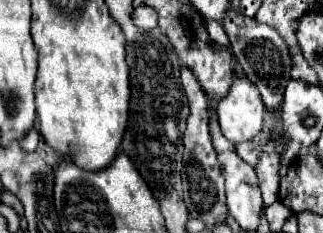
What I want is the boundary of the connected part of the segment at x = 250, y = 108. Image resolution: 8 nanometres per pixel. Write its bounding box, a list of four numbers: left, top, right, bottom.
[218,79,264,145]

